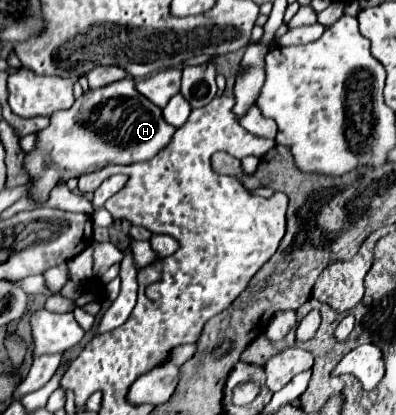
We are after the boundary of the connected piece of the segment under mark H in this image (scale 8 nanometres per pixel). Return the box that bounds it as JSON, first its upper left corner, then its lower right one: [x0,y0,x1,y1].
[26,76,176,200]

